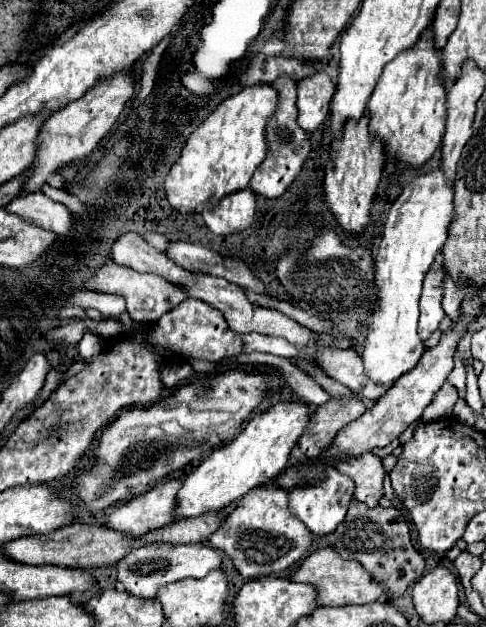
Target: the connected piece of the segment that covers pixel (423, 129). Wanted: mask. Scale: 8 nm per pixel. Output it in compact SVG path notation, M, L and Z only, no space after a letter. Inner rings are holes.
M431 25L423 31L421 39L415 43L415 47L409 47L407 51L401 51L391 63L385 65L383 75L369 99L369 123L371 133L375 133L383 143L389 155L395 155L409 167L421 167L431 159L435 149L441 143L443 131L445 131L445 119L447 119L447 91L441 83L441 51L435 47Z

